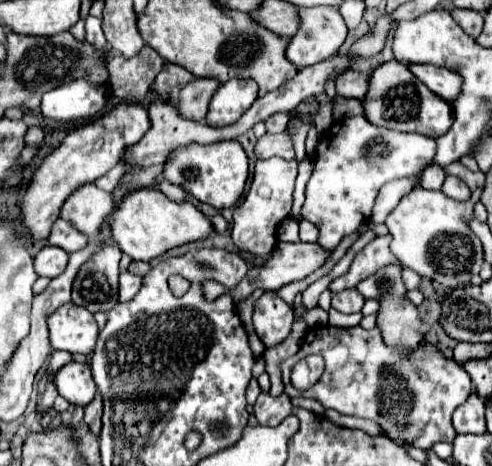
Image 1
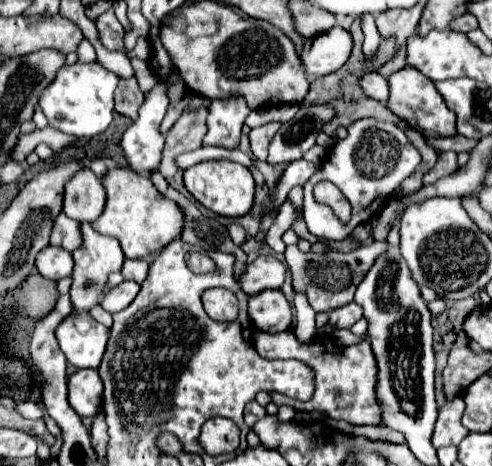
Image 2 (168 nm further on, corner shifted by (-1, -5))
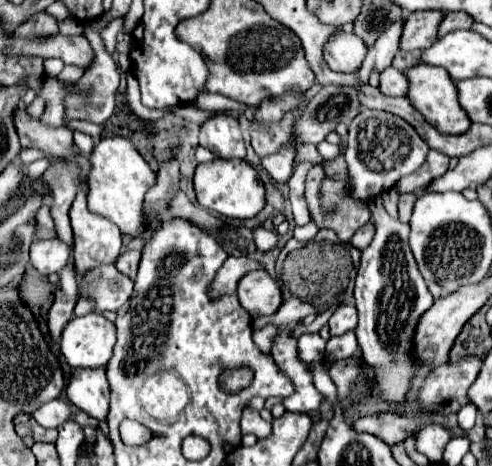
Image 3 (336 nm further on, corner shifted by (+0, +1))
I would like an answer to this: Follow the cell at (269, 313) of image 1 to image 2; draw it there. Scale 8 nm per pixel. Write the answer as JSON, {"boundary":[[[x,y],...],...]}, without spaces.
{"boundary":[[[264,289],[248,301],[248,317],[260,331],[274,333],[290,329],[292,309],[280,289]]]}

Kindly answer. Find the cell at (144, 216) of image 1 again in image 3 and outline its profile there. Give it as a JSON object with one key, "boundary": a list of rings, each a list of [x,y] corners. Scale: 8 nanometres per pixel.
{"boundary":[[[105,137],[101,139],[93,153],[91,153],[91,163],[93,169],[89,173],[87,185],[89,185],[89,193],[87,193],[87,201],[89,201],[89,211],[97,213],[109,221],[113,221],[121,233],[129,235],[129,237],[143,237],[147,233],[147,227],[151,225],[153,229],[157,225],[161,225],[161,217],[157,217],[157,221],[147,223],[145,217],[145,193],[147,189],[151,189],[157,183],[157,175],[151,171],[151,167],[145,163],[145,159],[137,153],[137,149],[123,137]]]}

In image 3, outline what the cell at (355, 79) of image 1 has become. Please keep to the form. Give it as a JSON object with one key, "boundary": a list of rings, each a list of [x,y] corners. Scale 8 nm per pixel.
{"boundary":[[[395,67],[381,71],[381,79],[379,79],[381,93],[385,93],[389,97],[401,97],[407,93],[407,85],[409,85],[409,81],[407,81],[405,73],[397,71]]]}

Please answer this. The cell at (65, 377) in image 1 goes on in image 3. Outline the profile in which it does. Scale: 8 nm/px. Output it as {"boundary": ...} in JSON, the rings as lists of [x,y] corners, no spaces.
{"boundary":[[[73,369],[67,383],[67,399],[95,419],[105,419],[109,411],[109,383],[105,369]]]}

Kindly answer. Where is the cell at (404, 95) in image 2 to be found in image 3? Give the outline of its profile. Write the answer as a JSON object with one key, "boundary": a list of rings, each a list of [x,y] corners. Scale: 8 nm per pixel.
{"boundary":[[[419,63],[415,67],[411,67],[409,71],[405,71],[405,75],[409,77],[409,91],[407,97],[411,101],[413,107],[419,109],[419,113],[441,133],[449,133],[449,135],[459,135],[465,133],[471,125],[469,117],[465,115],[465,111],[461,109],[459,101],[457,101],[457,89],[449,77],[449,73],[443,67],[431,67],[425,63]]]}

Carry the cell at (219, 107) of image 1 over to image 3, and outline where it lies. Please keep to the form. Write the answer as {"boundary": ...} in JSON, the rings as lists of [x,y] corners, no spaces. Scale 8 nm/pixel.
{"boundary":[[[225,113],[213,115],[201,125],[201,129],[199,129],[199,145],[211,149],[221,159],[245,159],[245,143],[243,143],[239,121],[235,117],[231,117],[231,115],[225,115]]]}

